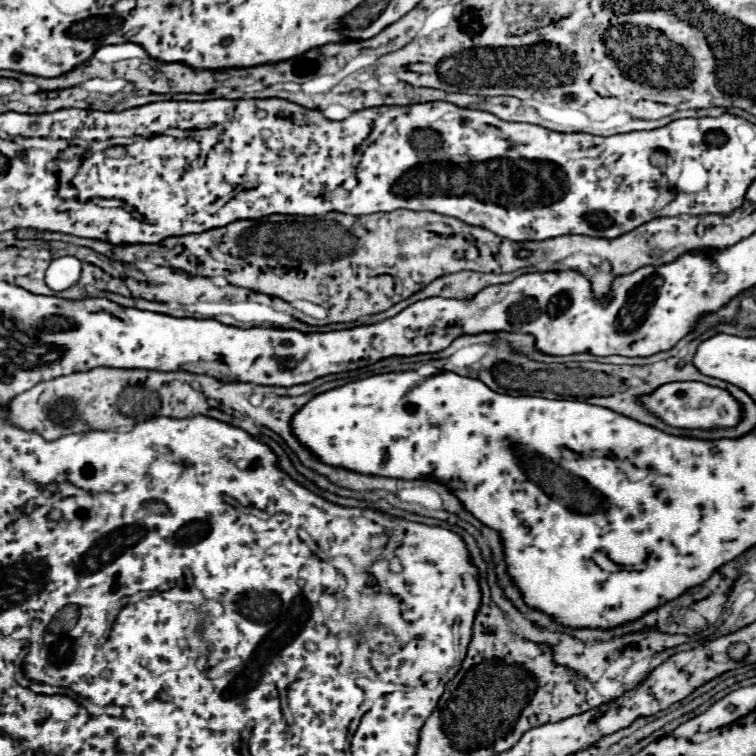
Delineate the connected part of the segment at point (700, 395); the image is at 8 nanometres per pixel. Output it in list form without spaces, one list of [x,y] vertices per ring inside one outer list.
[[[699,381],[687,383],[667,383],[655,391],[655,395],[643,397],[643,405],[653,415],[661,417],[667,425],[687,427],[687,429],[711,429],[711,427],[733,427],[739,423],[741,409],[739,403],[723,389],[709,387]]]

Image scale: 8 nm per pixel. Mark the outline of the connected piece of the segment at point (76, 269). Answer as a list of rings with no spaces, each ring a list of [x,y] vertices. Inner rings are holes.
[[[59,257],[53,259],[47,273],[45,273],[45,283],[53,291],[63,291],[75,285],[81,277],[81,263],[77,257]]]

